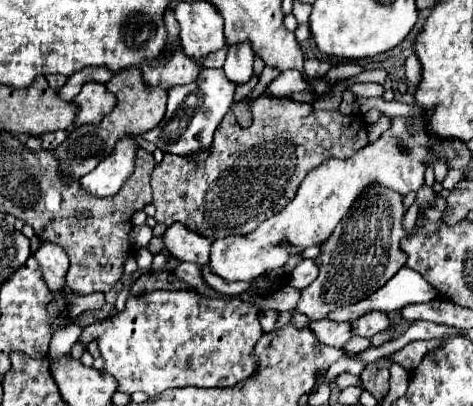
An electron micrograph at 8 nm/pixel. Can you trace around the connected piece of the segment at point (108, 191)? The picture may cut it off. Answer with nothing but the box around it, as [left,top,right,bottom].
[80,134,138,196]

